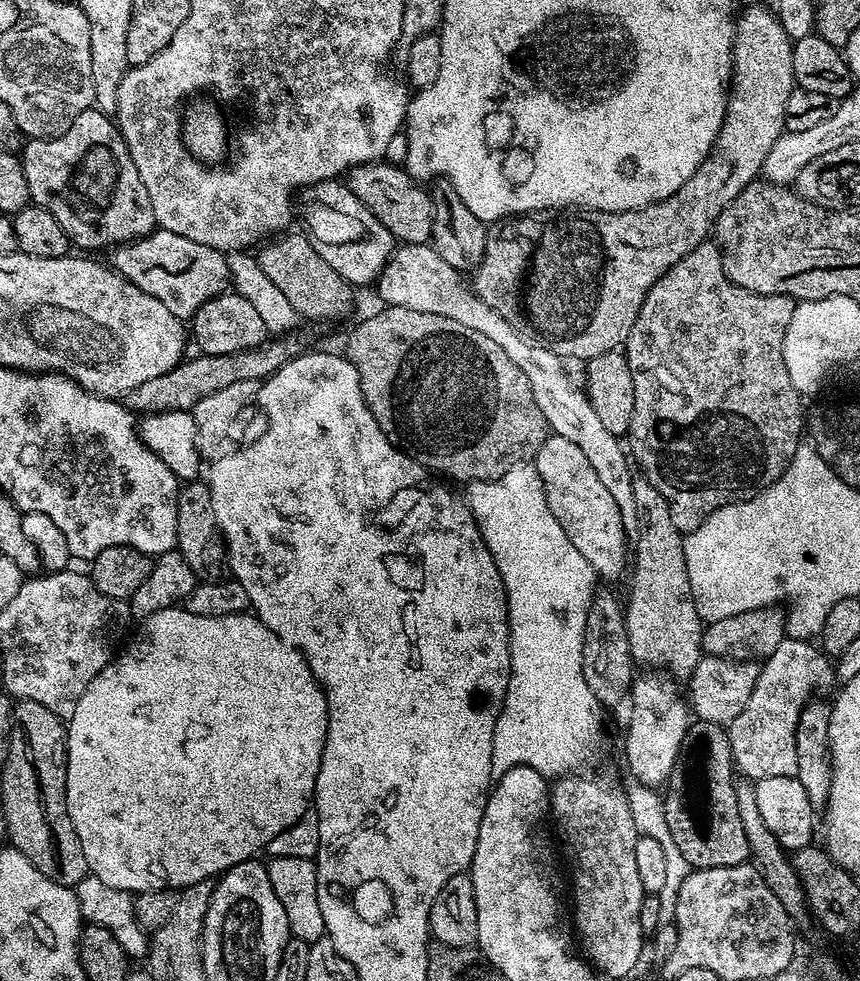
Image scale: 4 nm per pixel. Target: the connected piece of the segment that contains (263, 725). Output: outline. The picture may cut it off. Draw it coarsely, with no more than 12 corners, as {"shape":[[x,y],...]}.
{"shape":[[254,614],[82,690],[88,871],[183,890],[313,807],[328,703]]}

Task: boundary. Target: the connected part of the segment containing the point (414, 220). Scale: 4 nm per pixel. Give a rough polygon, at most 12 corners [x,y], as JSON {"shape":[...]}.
{"shape":[[399,163],[349,168],[348,189],[400,244],[432,238],[433,199]]}

